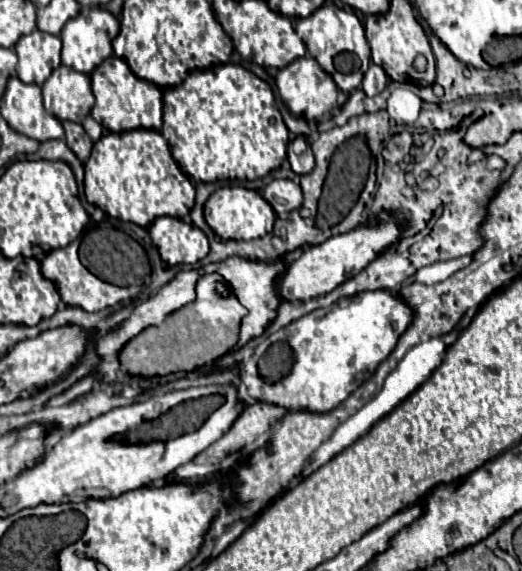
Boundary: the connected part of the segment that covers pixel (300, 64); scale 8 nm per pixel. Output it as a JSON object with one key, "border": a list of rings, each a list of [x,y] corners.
{"border":[[[310,55],[300,57],[298,61],[292,61],[284,69],[280,69],[276,75],[276,87],[286,107],[302,119],[318,119],[324,113],[328,113],[332,107],[336,107],[338,87],[334,85],[332,77]]]}

